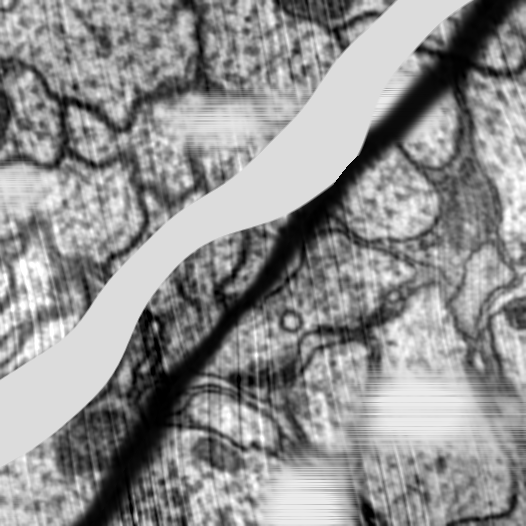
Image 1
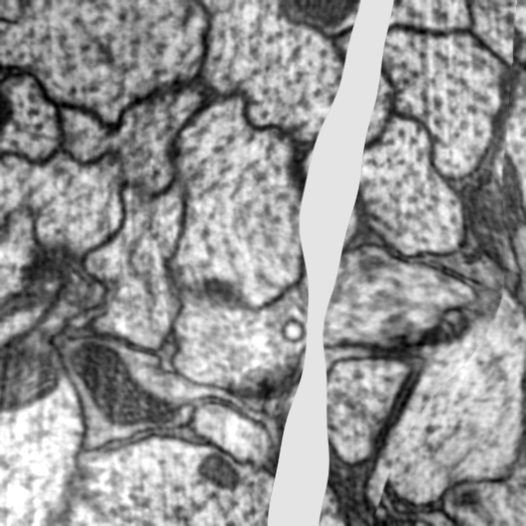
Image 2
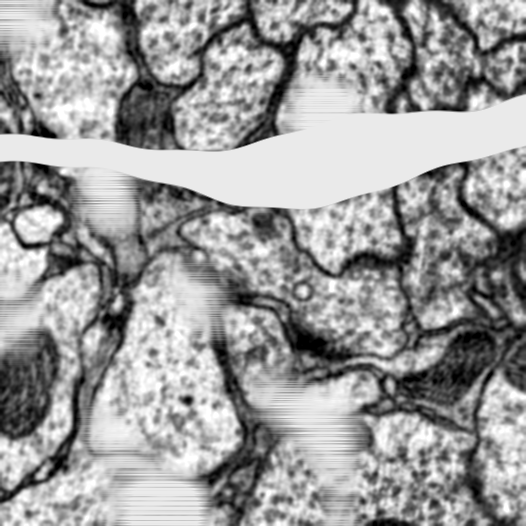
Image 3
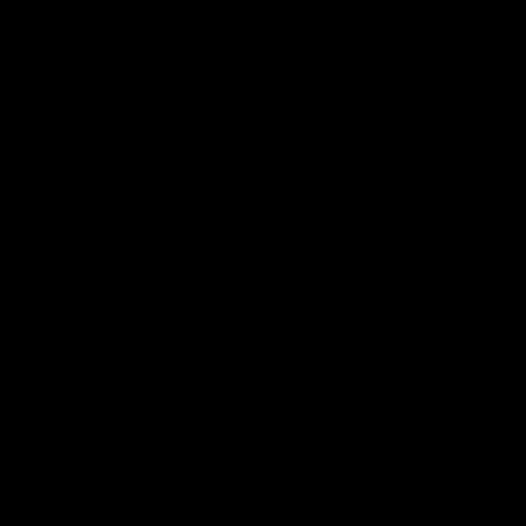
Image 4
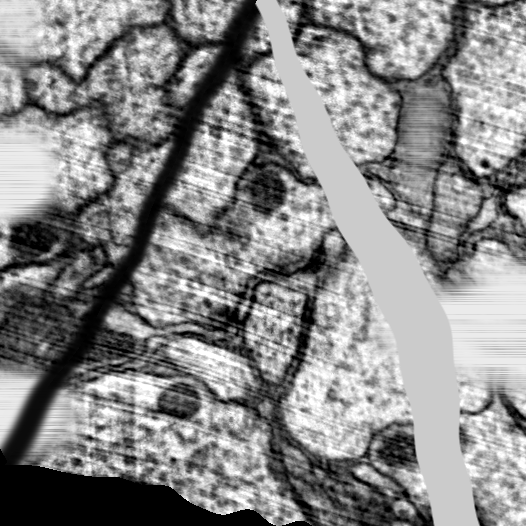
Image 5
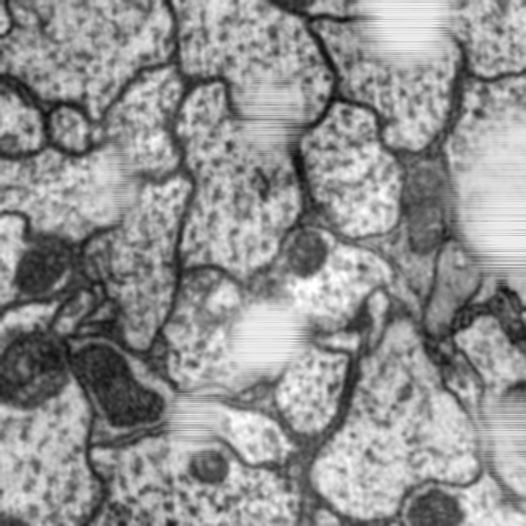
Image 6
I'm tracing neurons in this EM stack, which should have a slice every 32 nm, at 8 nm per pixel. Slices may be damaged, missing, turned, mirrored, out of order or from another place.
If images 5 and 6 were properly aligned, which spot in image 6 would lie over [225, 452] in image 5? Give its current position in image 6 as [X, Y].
[256, 517]

